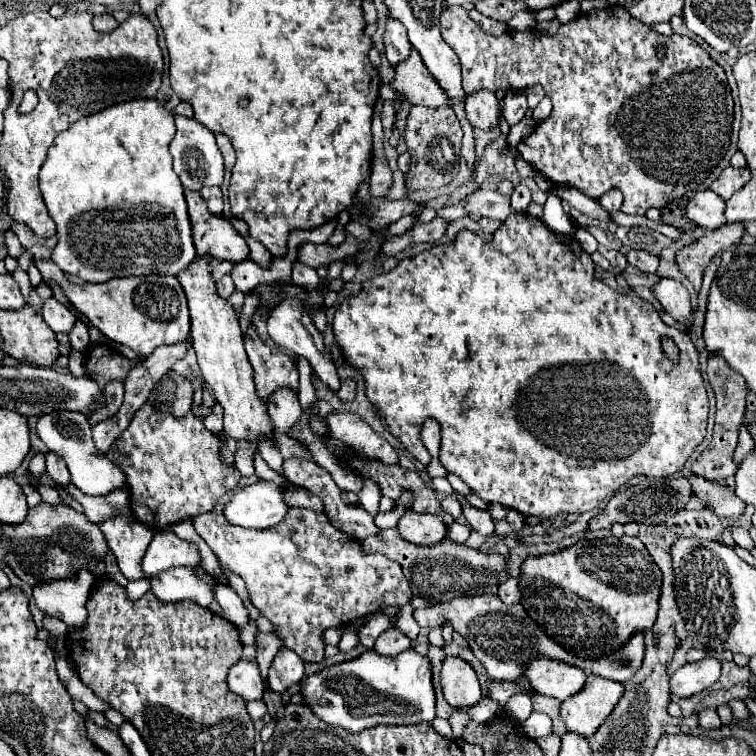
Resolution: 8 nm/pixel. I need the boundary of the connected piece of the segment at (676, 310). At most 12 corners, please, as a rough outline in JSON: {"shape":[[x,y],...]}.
{"shape":[[660,278],[652,288],[662,308],[690,324],[688,290],[674,278]]}

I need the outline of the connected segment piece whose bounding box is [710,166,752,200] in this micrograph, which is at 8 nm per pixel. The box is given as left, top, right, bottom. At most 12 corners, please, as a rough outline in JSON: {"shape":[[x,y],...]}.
{"shape":[[728,166],[710,186],[728,200],[752,178],[748,168]]}

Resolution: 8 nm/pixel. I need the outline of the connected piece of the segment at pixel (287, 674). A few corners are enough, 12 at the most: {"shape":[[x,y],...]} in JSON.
{"shape":[[280,648],[268,670],[276,694],[298,684],[304,660]]}

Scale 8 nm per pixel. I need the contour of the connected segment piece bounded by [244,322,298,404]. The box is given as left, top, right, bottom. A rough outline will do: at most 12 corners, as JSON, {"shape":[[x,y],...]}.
{"shape":[[250,322],[244,335],[256,394],[268,404],[280,388],[298,394],[288,355],[266,345]]}

